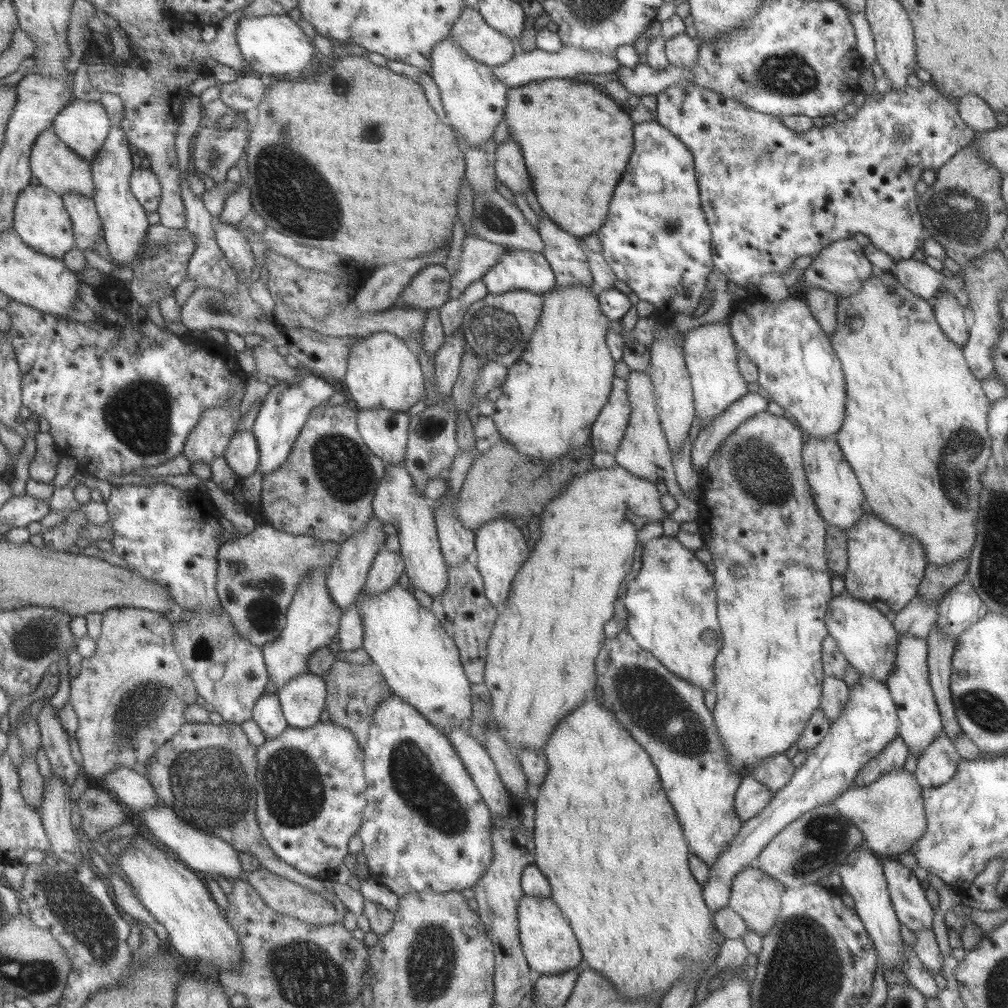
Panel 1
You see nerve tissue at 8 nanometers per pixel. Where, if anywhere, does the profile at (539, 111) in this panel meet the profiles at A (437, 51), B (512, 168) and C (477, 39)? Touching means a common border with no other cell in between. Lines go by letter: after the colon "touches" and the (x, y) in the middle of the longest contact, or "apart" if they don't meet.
A: touches (506, 102)
B: touches (523, 159)
C: apart

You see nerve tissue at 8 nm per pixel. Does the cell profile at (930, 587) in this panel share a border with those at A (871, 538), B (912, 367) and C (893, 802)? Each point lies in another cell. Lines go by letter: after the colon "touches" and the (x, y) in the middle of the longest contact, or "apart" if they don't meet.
A: touches (921, 579)
B: touches (947, 563)
C: apart

